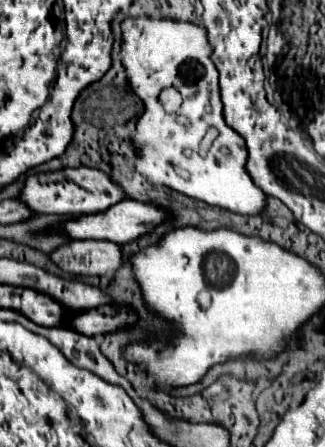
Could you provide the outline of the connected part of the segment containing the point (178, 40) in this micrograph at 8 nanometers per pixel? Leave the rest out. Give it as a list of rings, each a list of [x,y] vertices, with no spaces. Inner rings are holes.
[[[140,16],[128,18],[122,22],[122,64],[126,70],[128,84],[132,92],[142,100],[144,112],[136,122],[136,130],[130,136],[130,144],[136,152],[134,168],[154,186],[166,186],[188,198],[218,206],[236,214],[260,214],[266,208],[266,194],[252,182],[252,176],[246,170],[246,144],[242,136],[230,128],[222,114],[222,102],[218,92],[218,70],[210,60],[208,32],[202,24],[188,20],[174,20],[164,16]],[[164,86],[176,86],[182,92],[182,106],[178,114],[168,114],[160,104],[160,90]]]

